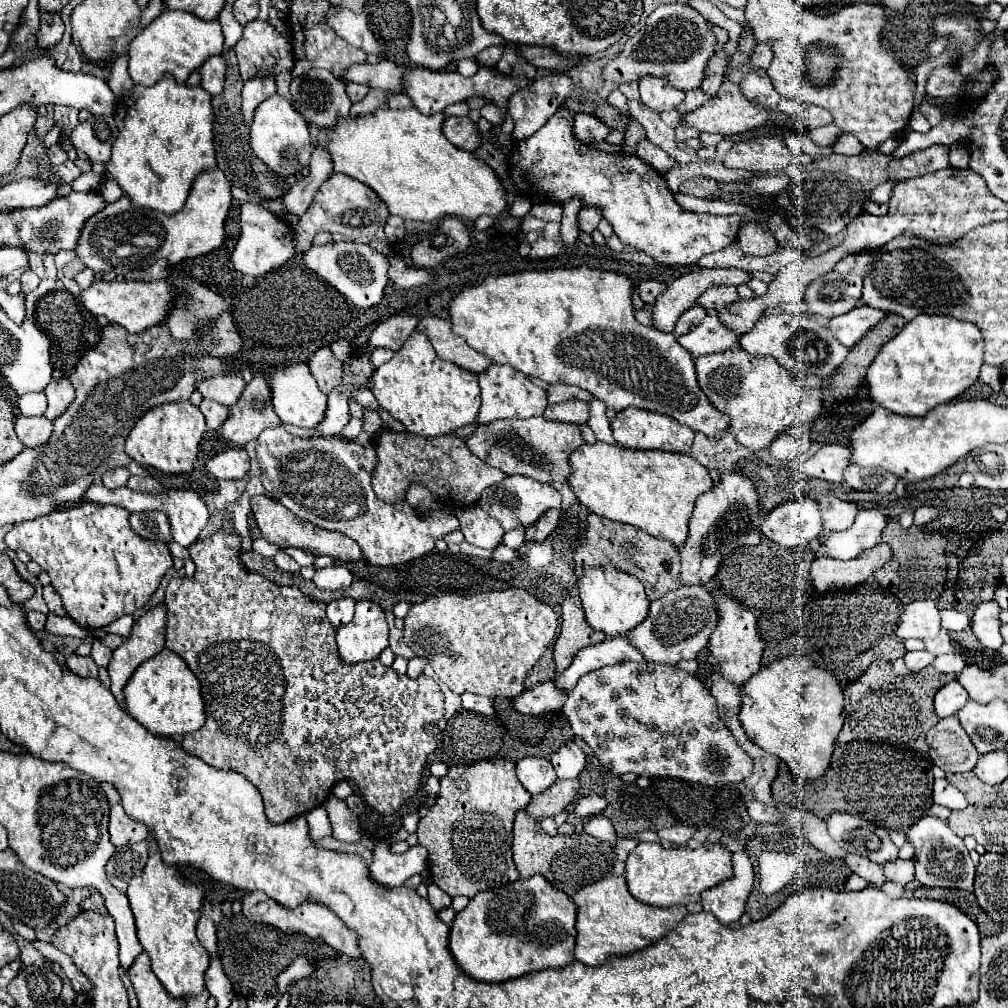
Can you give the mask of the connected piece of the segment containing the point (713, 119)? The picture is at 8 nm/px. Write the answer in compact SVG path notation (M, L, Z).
M723 82L719 92L709 102L705 102L701 108L689 112L683 120L687 126L693 126L701 132L717 132L723 136L741 134L741 132L747 132L747 130L763 126L763 124L775 124L775 126L793 126L795 124L795 122L791 122L791 118L785 118L785 114L779 114L777 110L763 110L761 106L755 106L755 102L747 102L743 98L741 86L733 84L733 82Z

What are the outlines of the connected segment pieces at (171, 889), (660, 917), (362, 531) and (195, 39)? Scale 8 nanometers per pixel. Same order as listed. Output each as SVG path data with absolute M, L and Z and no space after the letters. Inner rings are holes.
M149 836L151 850L147 866L139 878L129 882L127 898L135 916L137 936L143 950L151 956L151 970L173 998L189 1000L205 990L205 972L209 968L209 954L195 936L199 922L199 908L203 904L201 886L187 884L177 874L175 866L163 864L153 836Z
M609 876L593 882L573 896L577 904L577 946L575 958L585 966L599 966L607 962L611 956L629 954L633 950L641 950L657 940L665 938L687 914L685 906L675 908L655 908L641 904L627 890L623 876Z
M267 428L257 438L257 458L261 462L261 482L265 490L281 502L285 508L295 512L301 520L311 522L319 528L341 532L345 536L351 536L363 550L365 558L371 564L377 566L395 566L409 560L415 560L435 548L435 542L460 527L459 521L453 514L441 510L431 512L431 518L421 518L407 502L401 504L385 504L377 496L373 498L371 490L371 470L375 466L375 454L373 448L363 448L357 442L349 442L337 436L331 438L299 438L291 436L283 428Z
M167 10L145 26L127 46L129 56L129 76L135 84L151 86L161 80L165 72L171 70L177 82L185 82L189 74L199 68L207 58L221 54L223 50L223 32L217 20L207 22L197 18L191 12Z

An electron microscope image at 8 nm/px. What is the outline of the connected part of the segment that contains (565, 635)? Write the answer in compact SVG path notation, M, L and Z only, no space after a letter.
M569 594L563 604L561 604L561 632L555 640L553 646L553 660L555 660L555 670L557 674L561 674L565 668L569 668L571 660L575 658L575 654L585 648L585 646L593 646L605 640L603 634L591 630L591 626L587 626L585 618L583 618L583 606L579 602L577 594Z

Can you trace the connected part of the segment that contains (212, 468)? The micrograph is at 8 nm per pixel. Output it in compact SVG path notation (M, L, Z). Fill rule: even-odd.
M229 448L217 456L213 456L205 464L207 472L213 478L227 478L227 480L237 480L245 478L249 472L249 454L245 448Z

